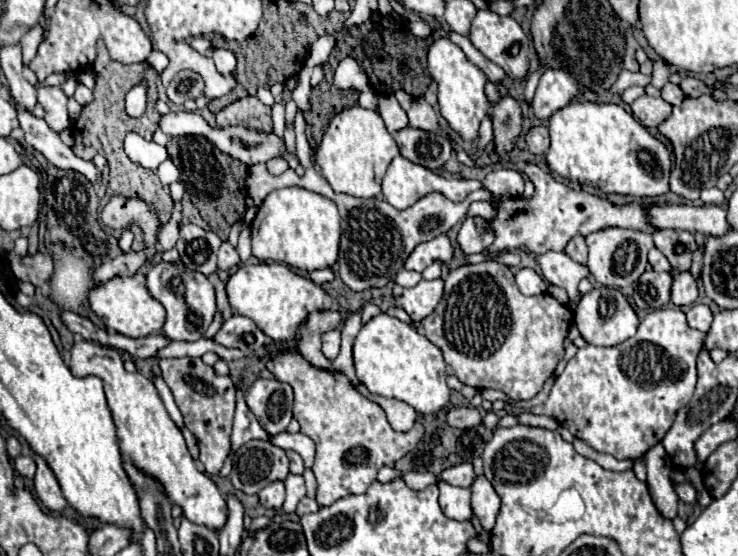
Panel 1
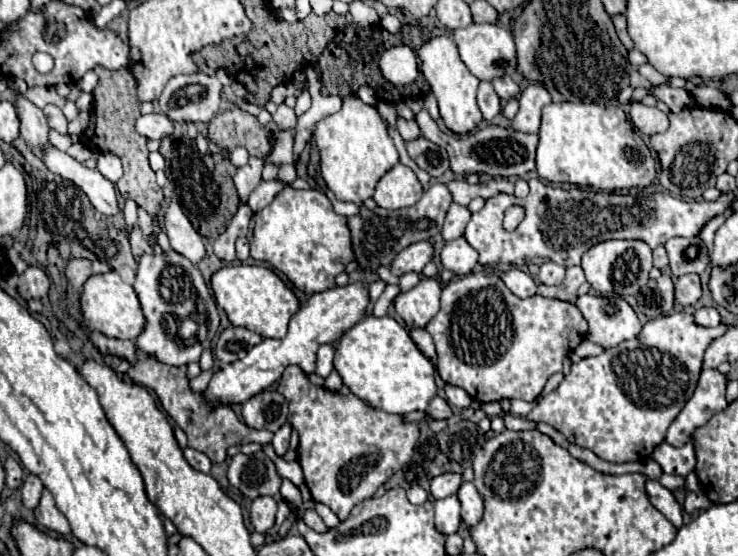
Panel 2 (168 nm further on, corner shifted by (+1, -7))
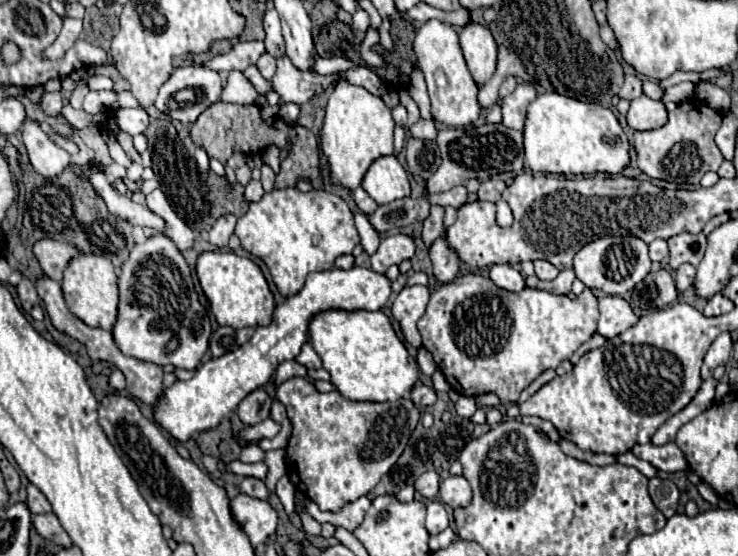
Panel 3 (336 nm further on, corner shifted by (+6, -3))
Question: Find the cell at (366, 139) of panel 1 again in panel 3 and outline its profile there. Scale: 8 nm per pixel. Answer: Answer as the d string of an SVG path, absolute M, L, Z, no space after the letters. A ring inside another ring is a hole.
M340 81L330 95L326 117L320 129L320 147L328 159L330 181L350 191L358 189L370 163L374 163L374 159L394 153L392 131L394 119L380 97L370 95L364 87Z

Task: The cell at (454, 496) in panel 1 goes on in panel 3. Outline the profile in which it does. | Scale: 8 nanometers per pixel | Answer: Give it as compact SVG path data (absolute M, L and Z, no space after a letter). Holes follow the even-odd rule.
M438 499L428 503L428 515L426 515L426 529L430 535L438 535L440 531L444 531L448 527L448 513L444 503L440 503Z

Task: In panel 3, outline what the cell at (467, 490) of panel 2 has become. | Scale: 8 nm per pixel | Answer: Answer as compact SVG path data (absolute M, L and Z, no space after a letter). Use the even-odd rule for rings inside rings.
M450 475L448 479L444 479L440 483L440 499L442 499L442 503L450 505L452 509L466 507L466 503L470 503L470 499L472 499L470 483L464 477Z

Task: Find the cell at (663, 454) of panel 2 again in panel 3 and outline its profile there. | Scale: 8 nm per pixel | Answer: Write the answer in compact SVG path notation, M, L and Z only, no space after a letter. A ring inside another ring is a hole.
M654 443L636 445L632 449L632 453L638 455L640 459L652 463L660 471L676 473L676 471L686 471L688 469L684 453L678 449L676 443L666 443L666 445L654 445Z

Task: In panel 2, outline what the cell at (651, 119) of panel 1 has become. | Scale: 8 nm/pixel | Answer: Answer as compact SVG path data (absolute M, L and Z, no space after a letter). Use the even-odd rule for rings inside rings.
M643 103L631 105L631 121L643 135L663 133L669 127L669 119L657 107L647 107Z

